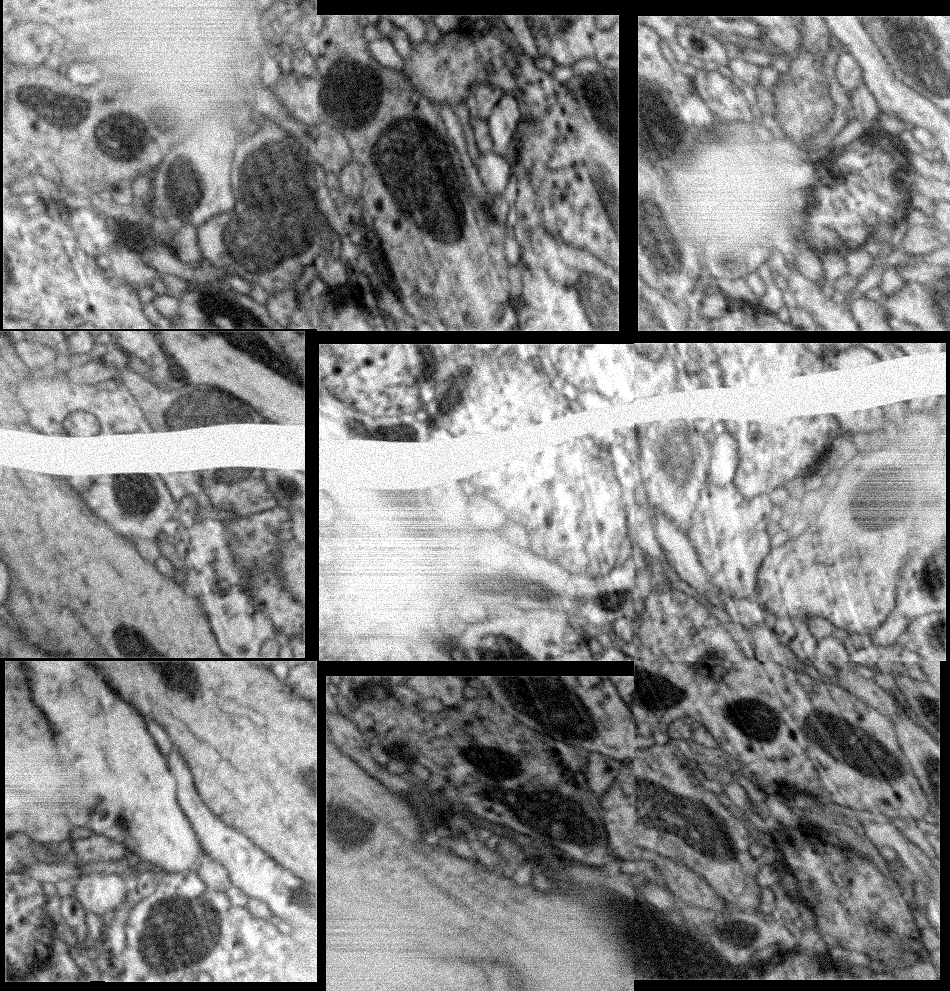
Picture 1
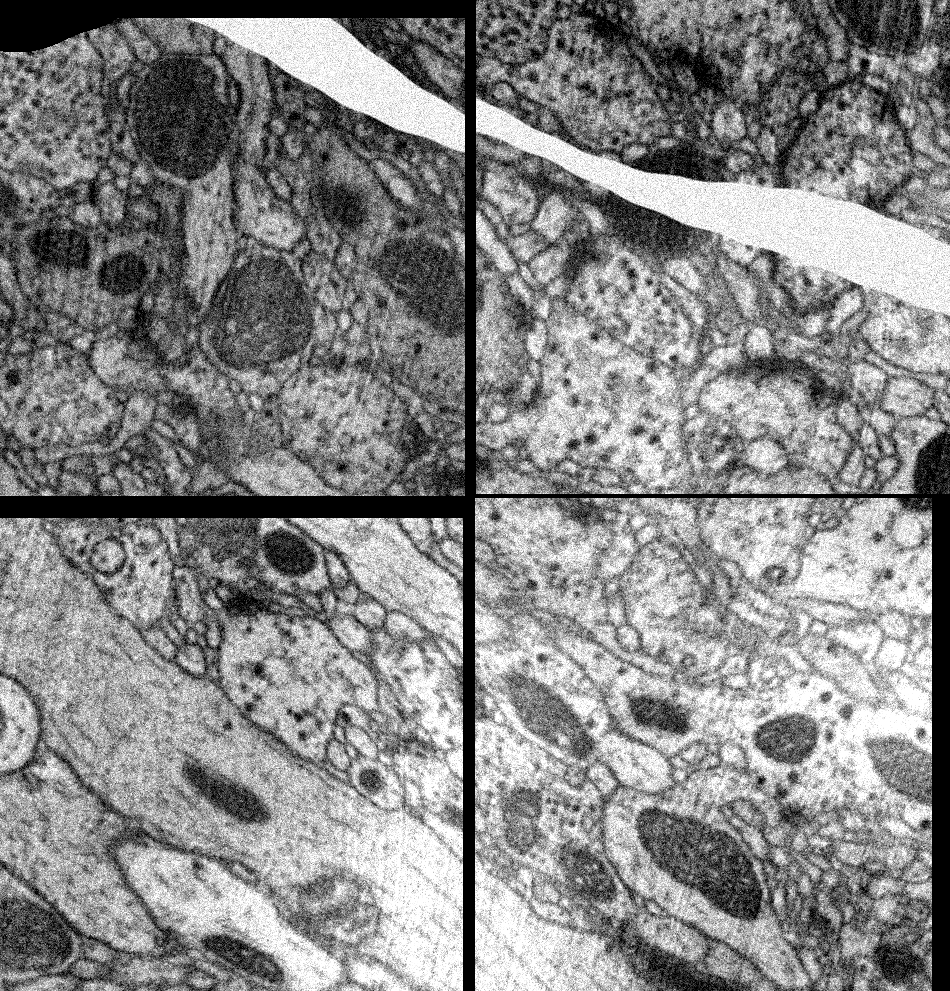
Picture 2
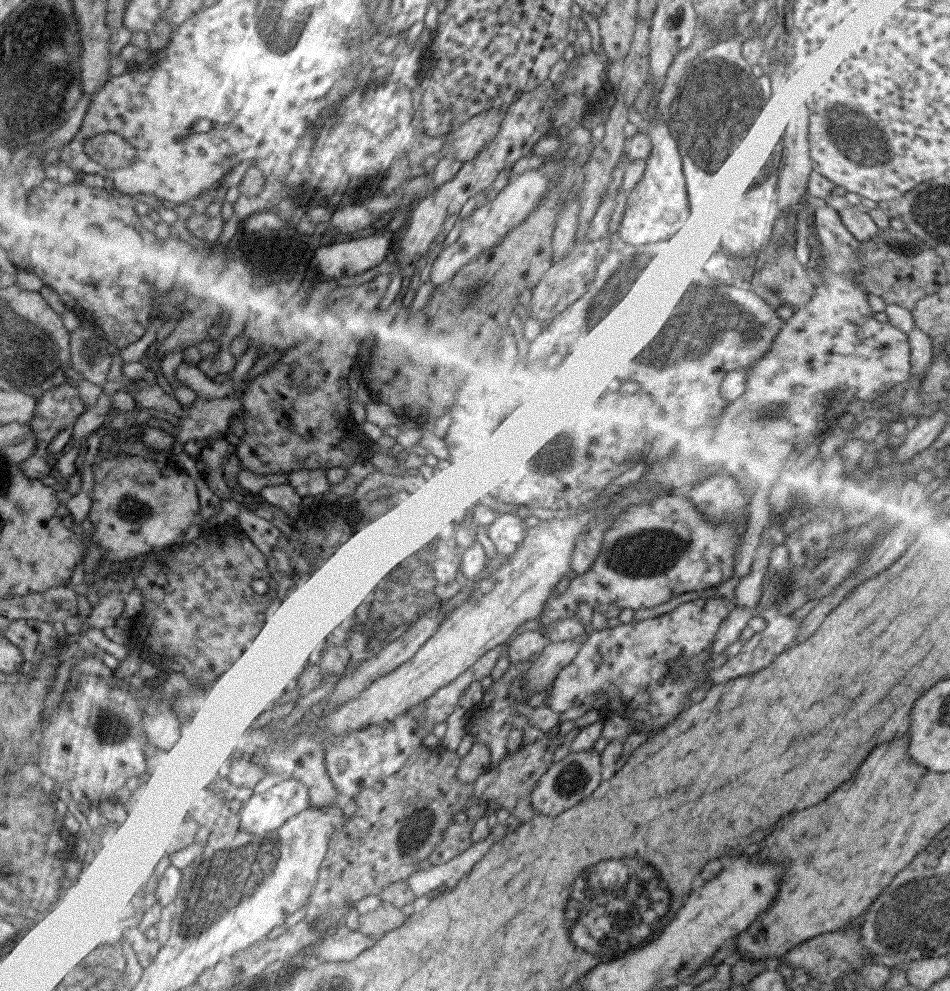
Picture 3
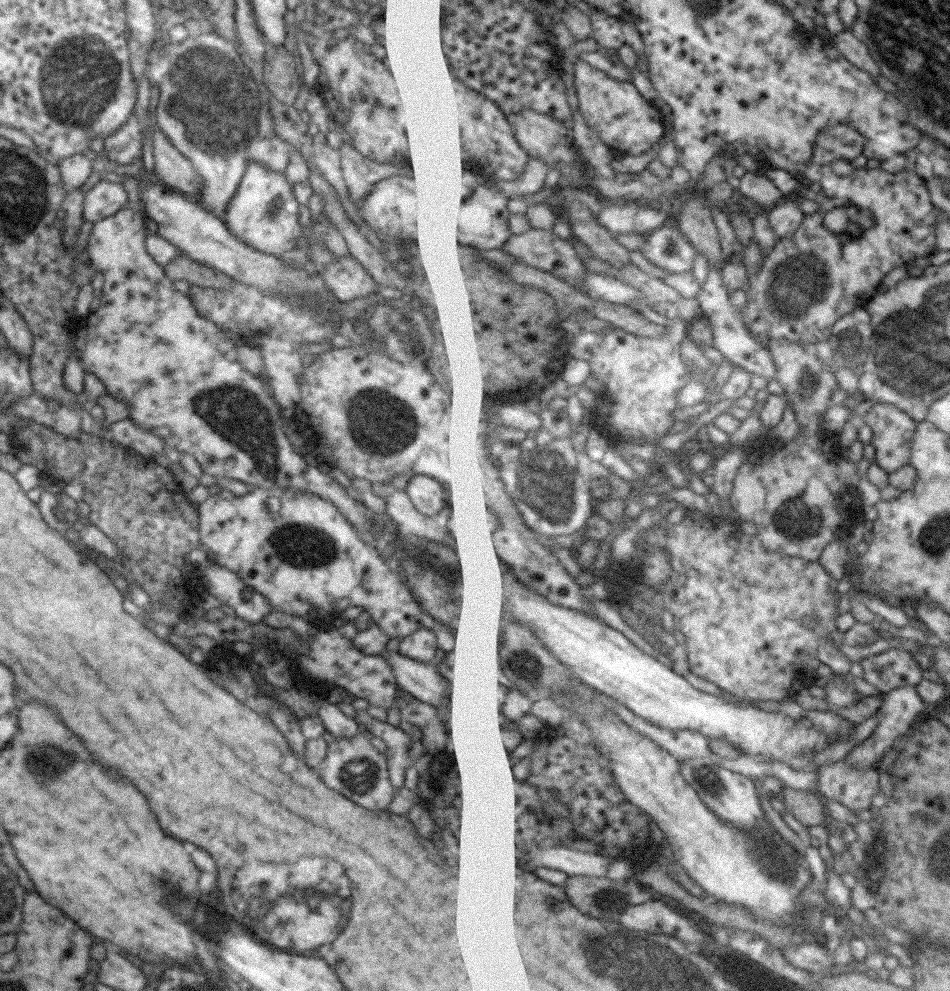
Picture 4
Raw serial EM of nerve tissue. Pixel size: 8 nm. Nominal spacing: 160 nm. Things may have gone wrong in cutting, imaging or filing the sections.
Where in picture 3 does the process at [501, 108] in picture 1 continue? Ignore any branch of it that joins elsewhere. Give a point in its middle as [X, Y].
[347, 257]

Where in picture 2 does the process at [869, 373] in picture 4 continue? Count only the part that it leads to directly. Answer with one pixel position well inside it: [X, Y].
[911, 330]

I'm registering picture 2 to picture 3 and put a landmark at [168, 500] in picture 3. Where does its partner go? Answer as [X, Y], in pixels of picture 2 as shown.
[730, 506]

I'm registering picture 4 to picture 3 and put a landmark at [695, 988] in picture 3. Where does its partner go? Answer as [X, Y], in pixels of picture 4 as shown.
[208, 977]

